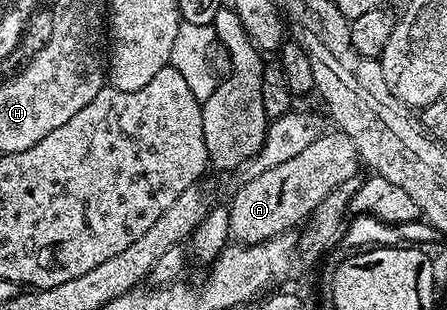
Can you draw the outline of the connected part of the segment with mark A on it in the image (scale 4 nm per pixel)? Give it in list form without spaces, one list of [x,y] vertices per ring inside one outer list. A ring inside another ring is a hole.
[[[340,131],[322,132],[315,143],[310,143],[299,155],[279,163],[263,175],[255,175],[251,183],[236,186],[237,194],[227,205],[229,235],[234,242],[254,245],[271,239],[280,233],[296,230],[319,203],[343,183],[354,180],[358,175],[359,158],[355,143]],[[298,224],[298,225],[297,225]],[[297,225],[297,226],[296,226]]]

